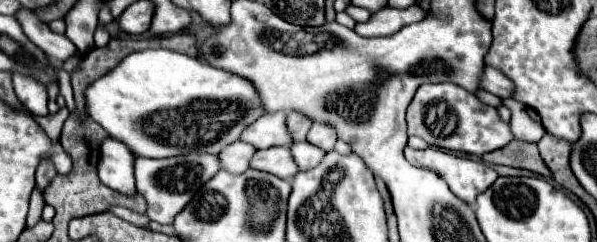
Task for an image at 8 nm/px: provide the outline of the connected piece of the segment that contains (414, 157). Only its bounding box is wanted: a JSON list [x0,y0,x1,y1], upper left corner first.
[404,147,498,205]

